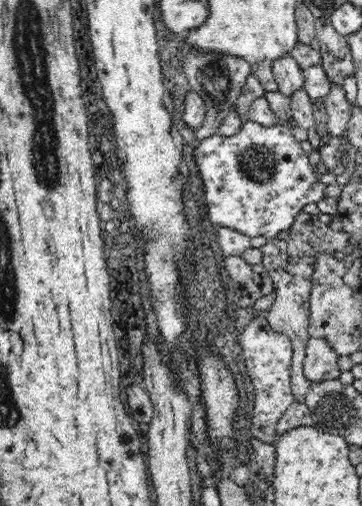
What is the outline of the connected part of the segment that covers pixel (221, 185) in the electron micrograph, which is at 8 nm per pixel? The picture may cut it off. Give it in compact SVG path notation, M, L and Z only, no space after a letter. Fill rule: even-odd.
M248 120L243 123L243 126L239 129L238 133L232 134L226 137L220 133L207 137L206 139L199 140L196 147L193 150L193 158L196 161L196 167L198 167L198 173L200 173L200 179L202 179L202 185L204 186L204 199L206 199L206 217L218 227L229 227L235 229L238 233L243 233L248 237L265 237L266 239L276 238L280 231L286 231L293 225L294 218L304 210L304 207L311 203L318 204L324 198L324 189L326 185L320 181L316 174L316 169L310 164L308 153L304 152L304 149L300 146L300 142L297 141L290 132L291 125L278 122L274 126L264 126L256 123L255 121Z

